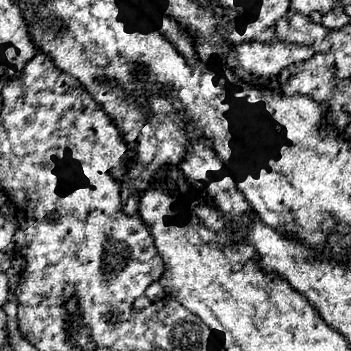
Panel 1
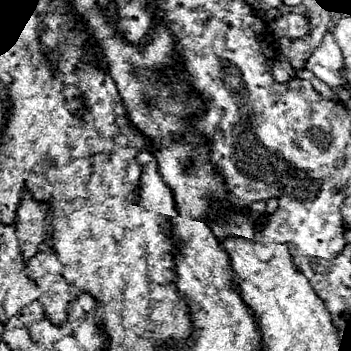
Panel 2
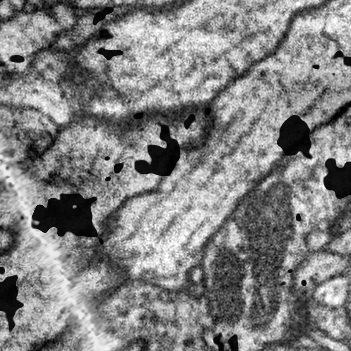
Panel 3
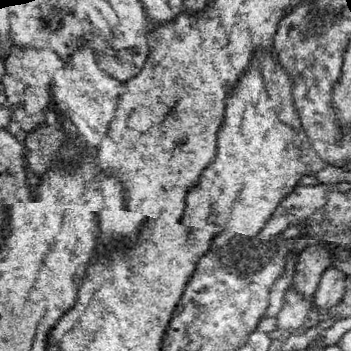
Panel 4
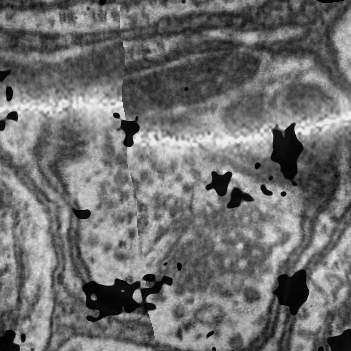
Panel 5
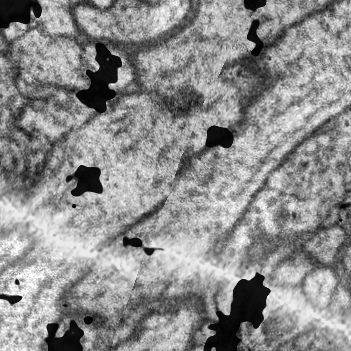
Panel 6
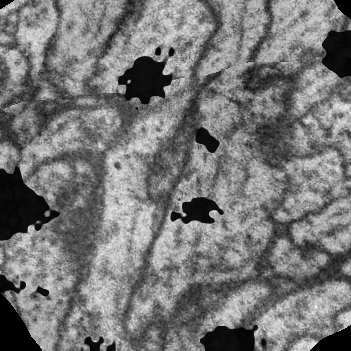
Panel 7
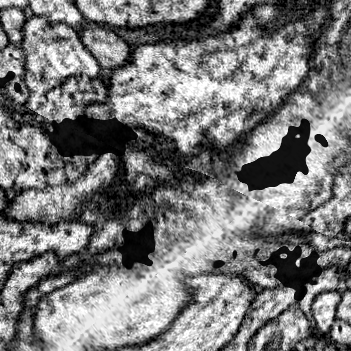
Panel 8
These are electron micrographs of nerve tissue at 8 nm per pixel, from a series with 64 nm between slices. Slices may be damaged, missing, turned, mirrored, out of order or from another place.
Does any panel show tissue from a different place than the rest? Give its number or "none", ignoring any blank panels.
5

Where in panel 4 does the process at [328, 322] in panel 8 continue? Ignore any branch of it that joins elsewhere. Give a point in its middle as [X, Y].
[333, 286]

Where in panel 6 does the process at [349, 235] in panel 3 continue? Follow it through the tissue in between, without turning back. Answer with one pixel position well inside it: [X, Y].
[324, 249]

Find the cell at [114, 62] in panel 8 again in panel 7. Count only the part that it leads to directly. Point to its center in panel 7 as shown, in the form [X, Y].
[284, 259]

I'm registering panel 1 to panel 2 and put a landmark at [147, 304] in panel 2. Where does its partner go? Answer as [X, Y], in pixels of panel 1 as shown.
[288, 190]

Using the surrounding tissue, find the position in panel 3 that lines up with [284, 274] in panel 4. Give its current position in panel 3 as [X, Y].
[301, 254]

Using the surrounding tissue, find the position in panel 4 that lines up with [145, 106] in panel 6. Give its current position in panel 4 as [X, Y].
[103, 186]

